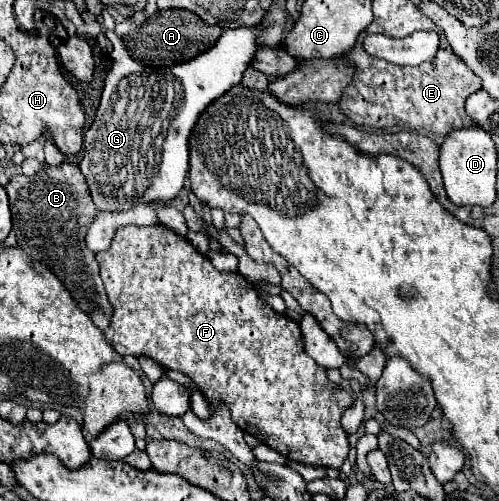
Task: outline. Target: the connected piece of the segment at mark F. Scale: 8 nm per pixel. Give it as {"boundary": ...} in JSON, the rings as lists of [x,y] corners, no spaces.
{"boundary":[[[153,224],[153,226],[147,226],[147,228],[143,228],[143,226],[121,226],[115,232],[109,250],[97,254],[97,262],[99,262],[99,268],[101,268],[101,280],[103,280],[103,286],[105,286],[105,294],[109,298],[109,304],[113,306],[113,316],[109,320],[109,326],[111,326],[111,344],[113,344],[113,348],[119,354],[123,354],[123,356],[127,356],[127,354],[133,354],[133,356],[147,354],[155,362],[159,362],[163,368],[179,370],[179,372],[185,372],[189,376],[195,376],[199,380],[199,388],[203,390],[203,394],[205,394],[211,410],[219,404],[219,400],[225,402],[229,406],[229,410],[231,410],[233,422],[243,432],[247,432],[247,434],[255,436],[259,442],[271,446],[273,450],[277,450],[279,454],[283,454],[287,460],[299,462],[299,464],[307,464],[307,466],[341,468],[343,460],[349,454],[349,442],[347,442],[345,430],[341,428],[341,416],[353,404],[353,396],[347,390],[343,390],[339,384],[333,384],[327,378],[327,368],[319,366],[305,352],[299,324],[295,320],[291,320],[289,316],[285,316],[285,314],[273,312],[273,308],[257,294],[255,286],[243,274],[215,270],[213,264],[211,264],[211,260],[205,254],[201,254],[197,248],[193,248],[187,238],[175,234],[173,230],[169,230],[163,224]]]}

